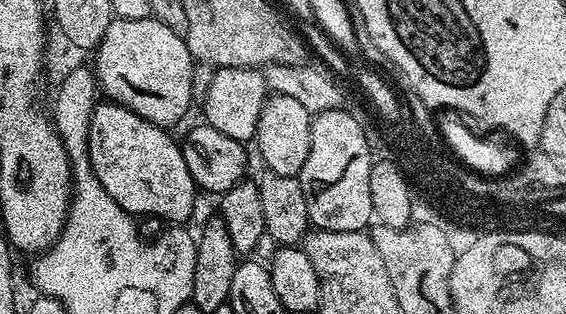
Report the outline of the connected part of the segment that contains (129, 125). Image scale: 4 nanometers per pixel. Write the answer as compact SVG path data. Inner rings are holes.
M117 102L95 103L90 119L90 164L94 167L102 185L112 198L128 213L142 212L170 222L186 222L194 208L196 185L188 166L182 157L182 149L177 139L169 136L165 127L145 120L132 109Z

